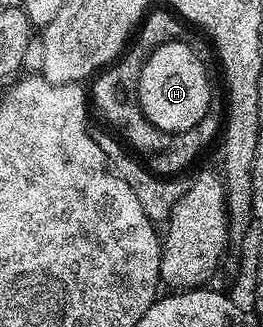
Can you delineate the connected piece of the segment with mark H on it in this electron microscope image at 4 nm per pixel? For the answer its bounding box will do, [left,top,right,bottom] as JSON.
[140,38,213,132]

